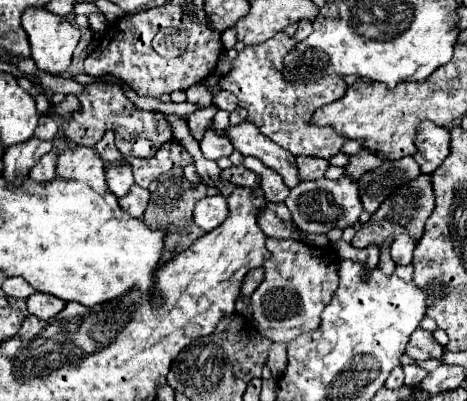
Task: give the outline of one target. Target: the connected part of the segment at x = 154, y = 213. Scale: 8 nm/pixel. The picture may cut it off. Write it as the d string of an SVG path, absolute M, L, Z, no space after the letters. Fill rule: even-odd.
M172 168L170 172L162 174L160 178L156 178L152 184L150 184L150 204L142 216L142 220L150 226L150 228L166 228L168 230L168 236L166 236L166 250L164 250L164 256L162 256L162 262L166 260L172 260L174 256L178 256L180 252L184 252L186 248L190 248L190 244L194 240L198 240L200 236L204 236L206 232L200 230L194 220L192 220L192 210L194 210L194 204L200 200L200 198L206 198L206 196L214 196L218 194L220 190L214 188L214 186L206 186L206 184L192 184L190 180L184 178L182 174L182 168Z

